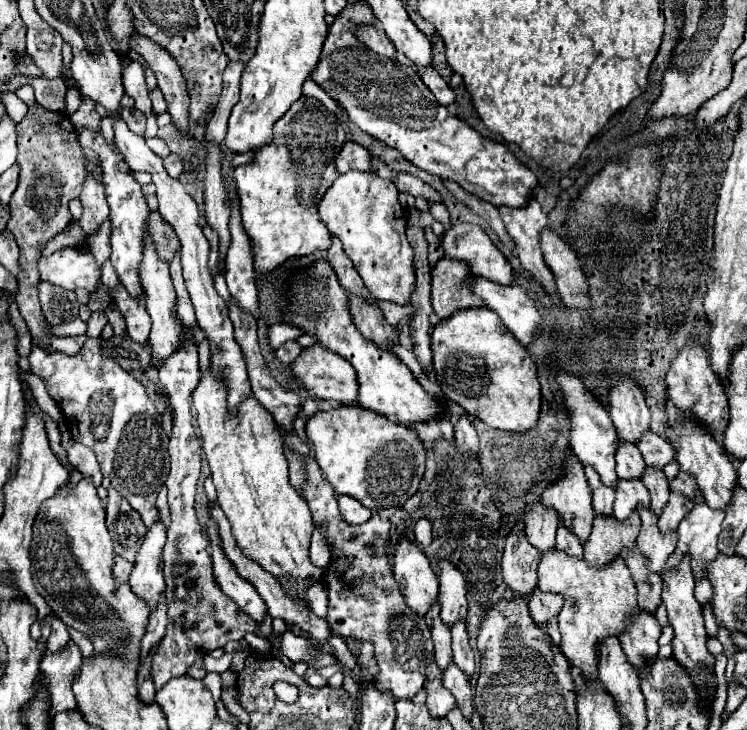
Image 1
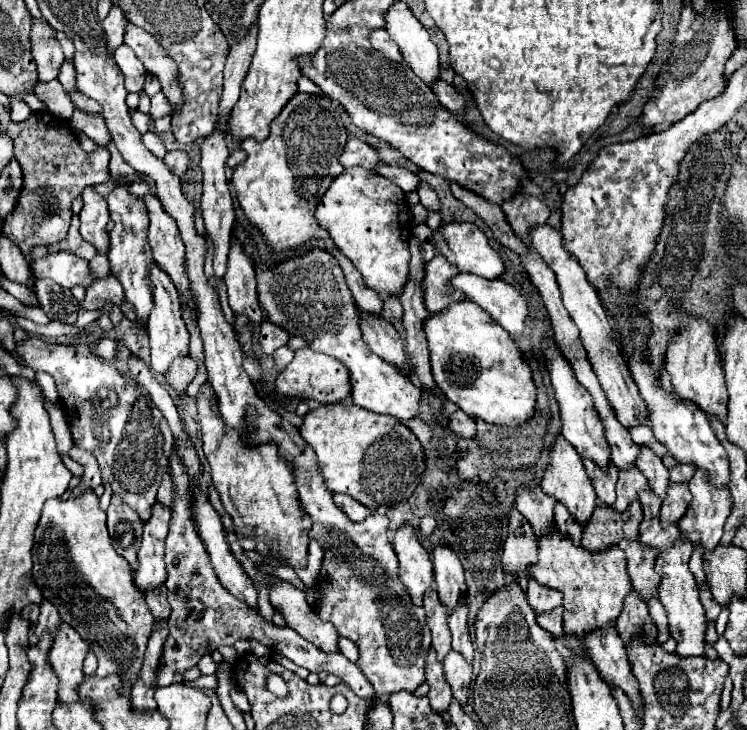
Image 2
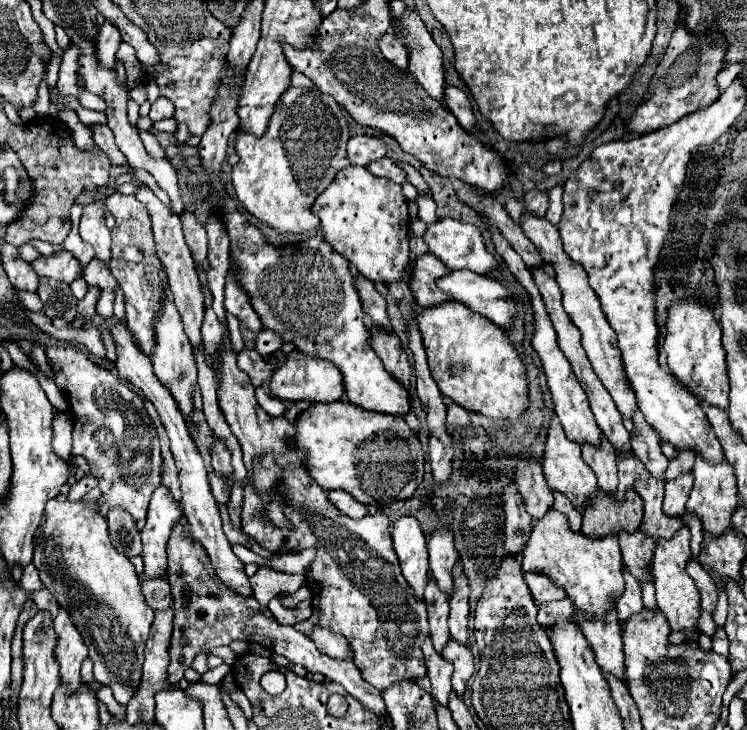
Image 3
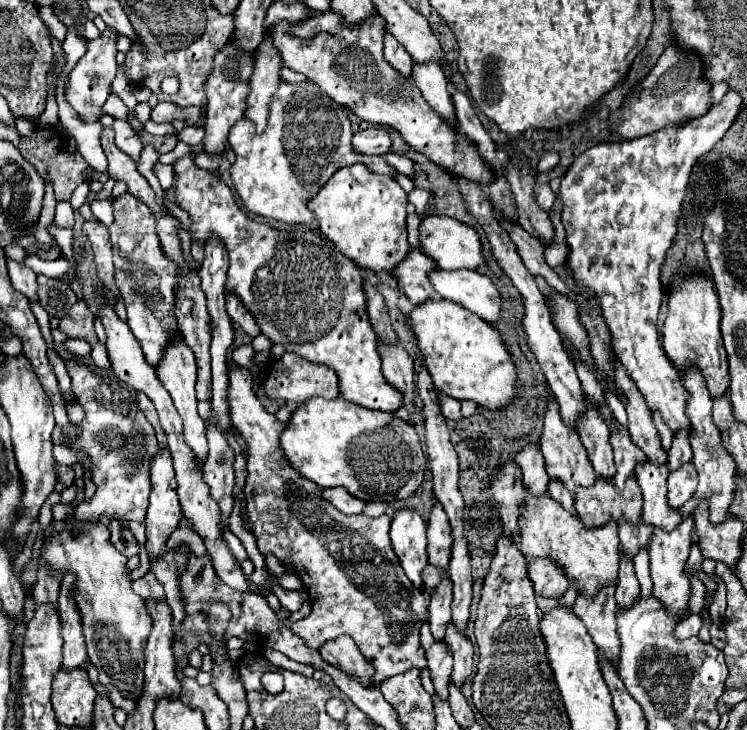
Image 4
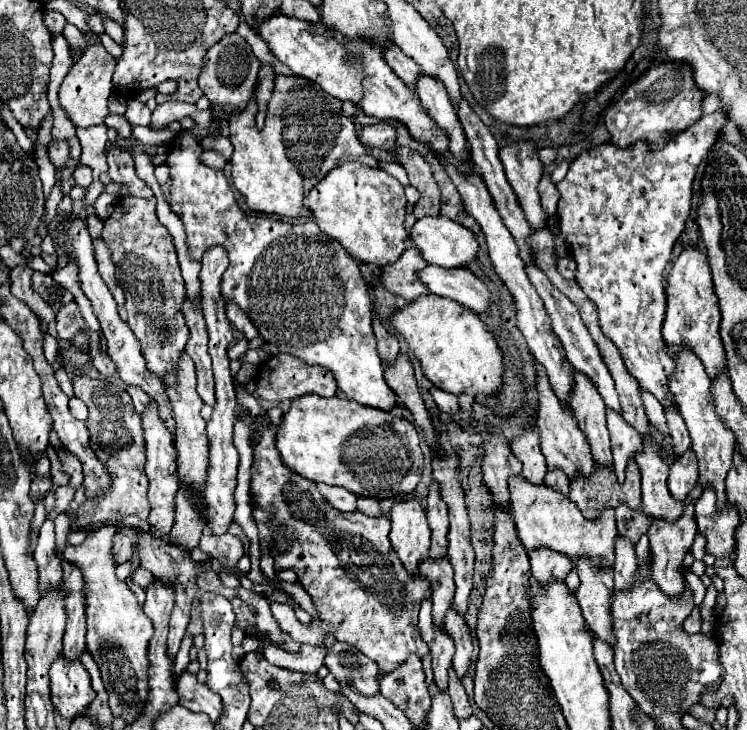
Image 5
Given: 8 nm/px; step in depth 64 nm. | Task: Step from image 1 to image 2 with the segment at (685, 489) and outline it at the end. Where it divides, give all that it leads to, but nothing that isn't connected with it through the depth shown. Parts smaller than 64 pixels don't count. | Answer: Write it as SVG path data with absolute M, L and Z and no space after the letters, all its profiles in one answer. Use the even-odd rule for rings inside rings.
M676 464L670 468L670 482L688 482L694 474L694 464Z

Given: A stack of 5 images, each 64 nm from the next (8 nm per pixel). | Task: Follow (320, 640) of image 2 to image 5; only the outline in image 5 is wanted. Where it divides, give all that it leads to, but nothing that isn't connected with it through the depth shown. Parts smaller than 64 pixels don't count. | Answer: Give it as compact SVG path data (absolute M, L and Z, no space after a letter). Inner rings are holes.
M336 642L328 648L324 664L338 684L352 684L362 696L376 696L376 692L380 692L380 670L354 646Z

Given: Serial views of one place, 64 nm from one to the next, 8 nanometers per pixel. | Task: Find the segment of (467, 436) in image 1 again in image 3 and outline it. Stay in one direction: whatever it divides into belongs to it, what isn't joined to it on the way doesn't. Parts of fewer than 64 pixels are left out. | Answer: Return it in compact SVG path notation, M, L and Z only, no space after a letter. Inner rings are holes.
M450 402L446 406L448 410L448 416L446 416L446 422L452 424L452 426L468 426L470 420L468 420L468 414L464 412L464 408L460 408L456 402Z

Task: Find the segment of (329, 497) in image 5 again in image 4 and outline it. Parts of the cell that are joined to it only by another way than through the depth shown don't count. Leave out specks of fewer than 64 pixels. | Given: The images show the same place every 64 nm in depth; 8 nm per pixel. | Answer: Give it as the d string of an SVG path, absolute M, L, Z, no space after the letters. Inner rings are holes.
M322 488L320 490L324 494L324 500L332 502L334 508L338 508L344 514L362 514L364 502L356 500L356 496L352 496L348 490L344 488Z

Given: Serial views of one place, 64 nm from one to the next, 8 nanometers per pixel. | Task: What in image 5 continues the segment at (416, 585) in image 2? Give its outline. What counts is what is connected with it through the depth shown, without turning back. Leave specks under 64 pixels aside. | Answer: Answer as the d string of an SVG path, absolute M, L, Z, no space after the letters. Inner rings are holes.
M416 498L396 500L390 510L392 530L390 542L408 572L416 572L420 560L428 556L430 528L426 522L426 510Z

